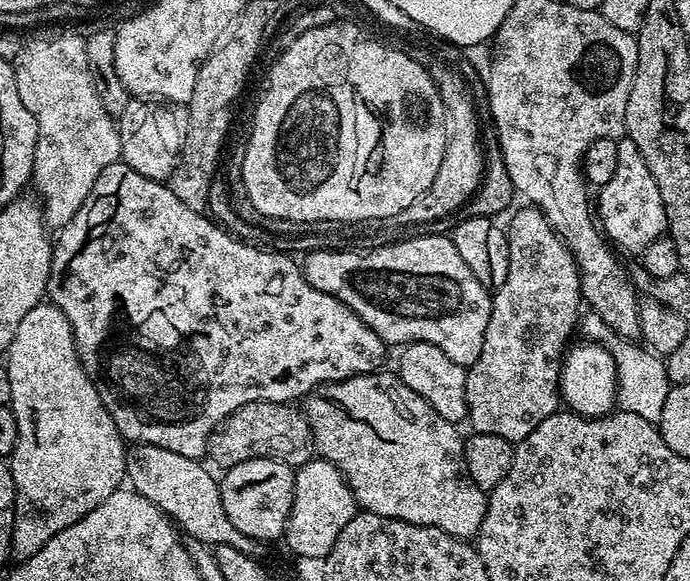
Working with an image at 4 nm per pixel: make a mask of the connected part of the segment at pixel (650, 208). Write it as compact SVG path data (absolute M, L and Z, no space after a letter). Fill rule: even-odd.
M621 139L618 143L618 170L614 170L614 178L610 178L610 182L599 189L598 220L602 225L603 235L621 253L642 254L646 246L665 235L668 219L662 206L662 194L658 194L658 182L654 182L653 165L648 164L647 158L640 153L639 146L628 139Z

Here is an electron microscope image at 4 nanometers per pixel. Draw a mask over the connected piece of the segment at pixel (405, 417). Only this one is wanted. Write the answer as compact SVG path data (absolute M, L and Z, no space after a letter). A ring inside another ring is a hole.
M377 370L367 372L361 376L351 376L345 380L338 380L331 384L325 384L315 394L309 395L303 401L302 411L308 417L308 424L312 428L312 442L314 452L319 459L328 460L334 466L338 466L338 470L344 475L348 485L352 488L352 493L356 495L357 505L363 511L373 512L379 516L385 516L391 520L405 520L411 524L418 526L430 526L442 530L446 534L456 536L459 540L468 540L475 537L482 526L482 518L486 518L486 510L488 509L488 497L484 491L474 482L474 478L470 478L470 474L466 470L466 462L464 461L464 442L465 437L460 436L460 428L451 424L446 418L442 418L442 414L438 414L426 402L426 398L422 398L418 394L414 394L410 390L410 386L406 386L406 382L402 382L399 375L388 373L388 370Z

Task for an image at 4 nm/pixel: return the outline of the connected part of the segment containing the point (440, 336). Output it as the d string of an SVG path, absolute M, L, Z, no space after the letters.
M431 235L413 236L410 240L399 240L396 244L387 244L384 248L372 248L368 252L359 250L351 252L309 252L303 257L302 271L304 278L310 282L310 286L314 286L314 290L322 290L326 294L338 298L346 306L350 306L350 310L354 310L354 314L358 314L358 318L362 318L362 322L366 322L366 326L370 326L370 330L374 330L374 334L378 334L378 338L382 338L385 345L397 344L397 346L403 346L413 344L415 340L430 342L434 346L438 346L438 350L442 350L442 354L446 354L446 358L451 358L452 361L458 362L467 370L472 367L474 362L478 362L478 354L482 354L482 342L486 342L486 322L490 322L492 297L489 289L484 288L482 282L478 282L478 278L474 278L474 274L470 274L470 266L466 266L466 262L462 262L462 254L458 254L451 235Z

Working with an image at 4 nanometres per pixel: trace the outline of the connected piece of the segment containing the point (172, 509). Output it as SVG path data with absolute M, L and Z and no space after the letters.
M149 444L135 445L127 457L127 483L138 494L142 494L142 498L154 501L177 529L182 530L184 536L193 536L209 546L229 544L251 556L257 555L257 541L242 534L235 528L234 522L226 518L217 477L212 477L200 460L191 460L182 454L174 454L174 450L169 448Z

